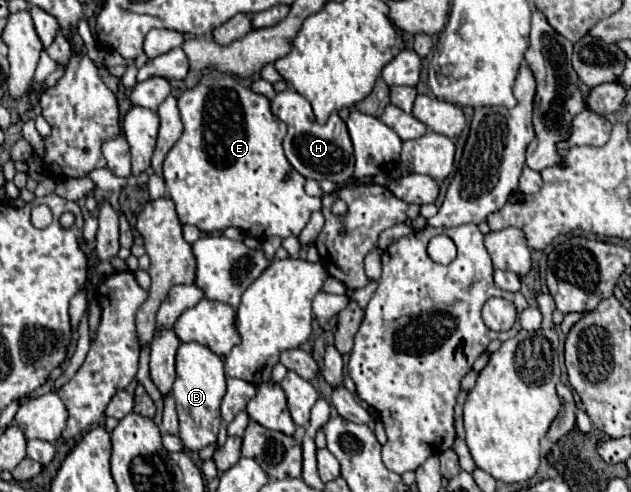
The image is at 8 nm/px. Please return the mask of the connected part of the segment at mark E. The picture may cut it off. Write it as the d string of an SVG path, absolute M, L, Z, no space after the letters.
M210 71L198 81L198 85L186 89L178 97L178 109L184 123L184 133L164 159L164 181L172 201L176 203L176 213L182 225L190 223L206 233L238 227L246 235L252 235L260 241L268 239L270 235L284 239L298 235L308 223L310 215L320 211L322 199L306 195L306 179L294 171L282 151L286 125L272 115L270 101L264 95L240 85L228 73Z

